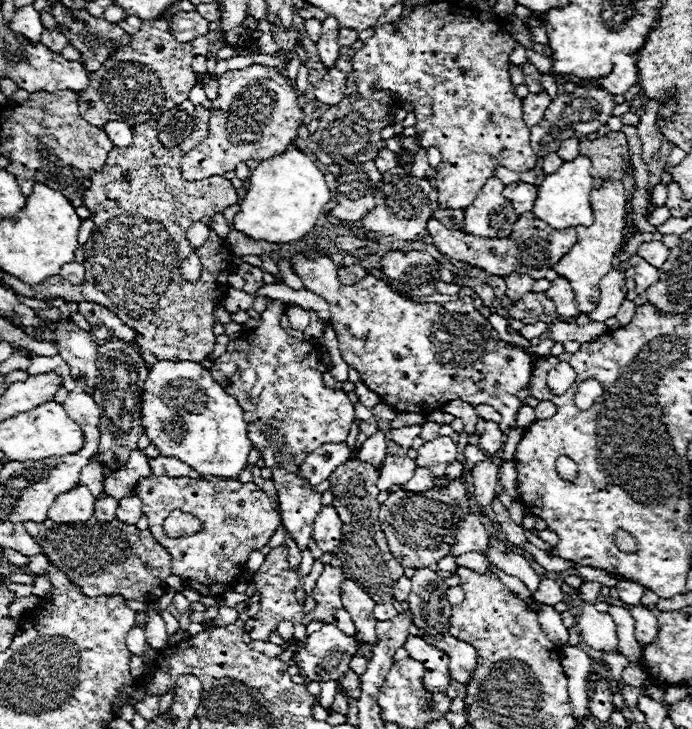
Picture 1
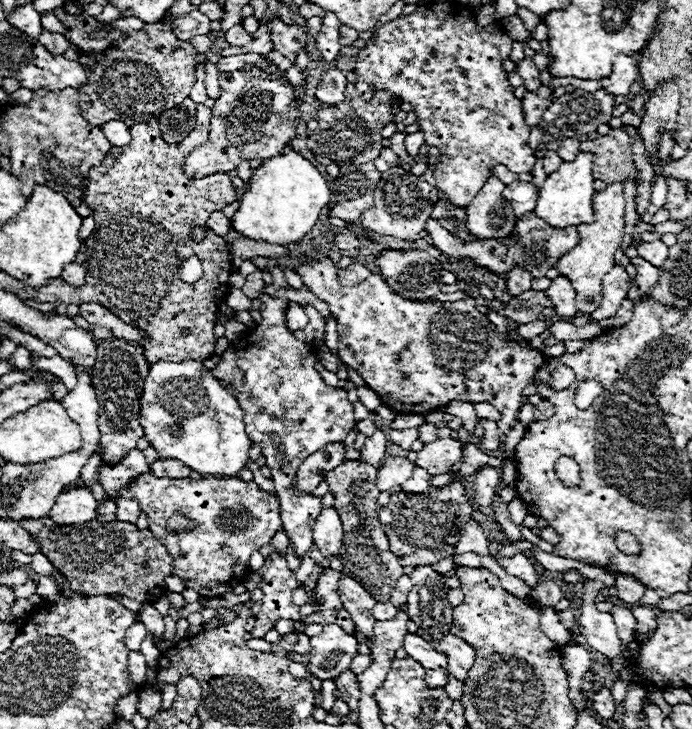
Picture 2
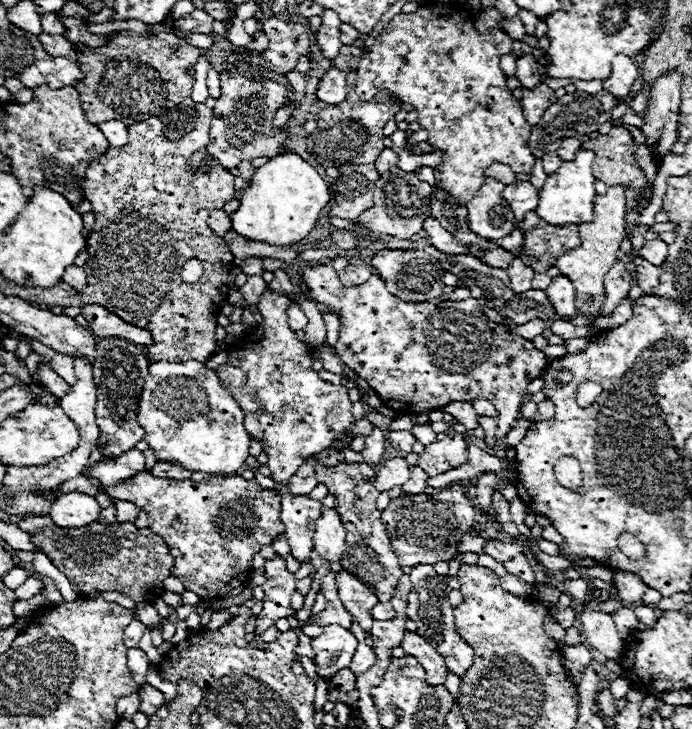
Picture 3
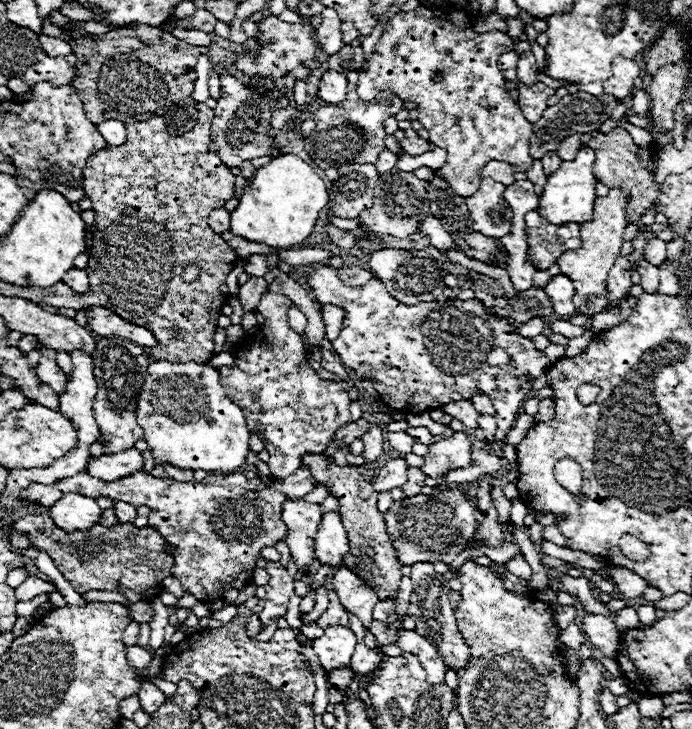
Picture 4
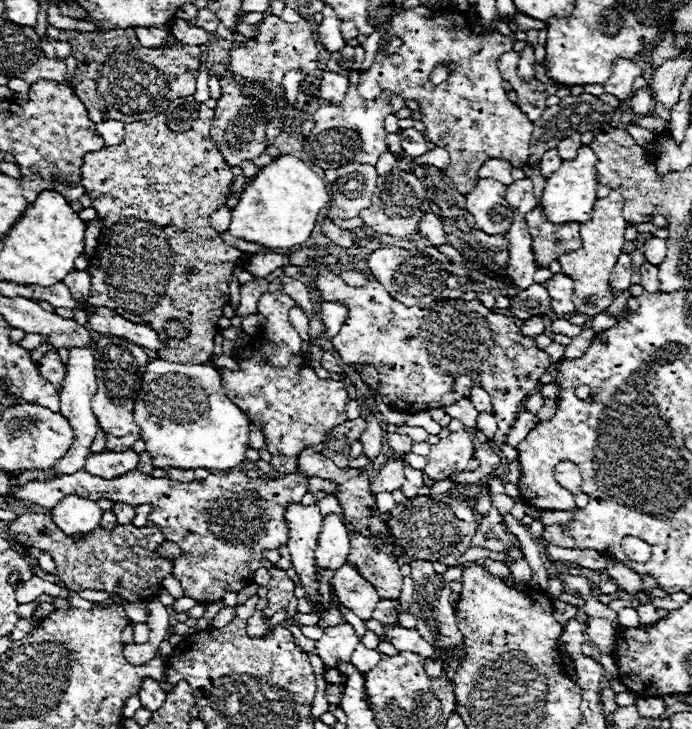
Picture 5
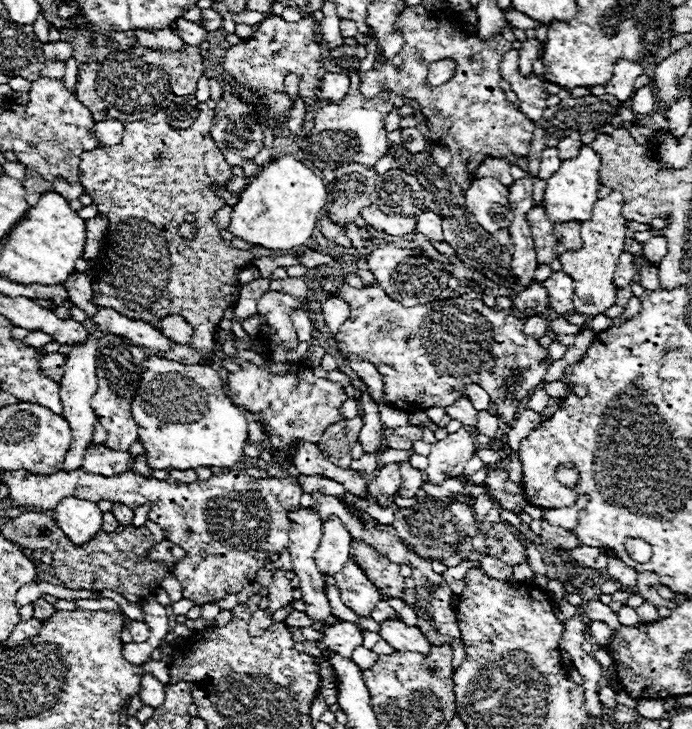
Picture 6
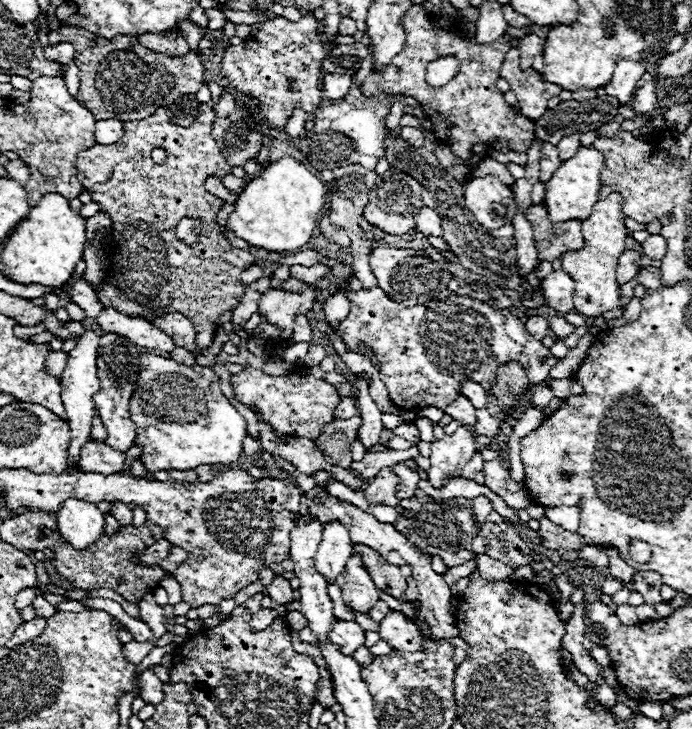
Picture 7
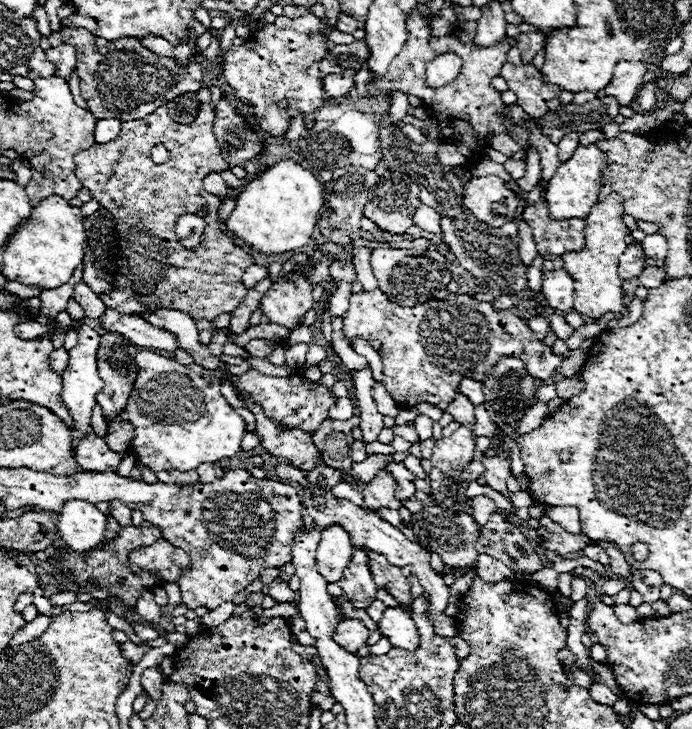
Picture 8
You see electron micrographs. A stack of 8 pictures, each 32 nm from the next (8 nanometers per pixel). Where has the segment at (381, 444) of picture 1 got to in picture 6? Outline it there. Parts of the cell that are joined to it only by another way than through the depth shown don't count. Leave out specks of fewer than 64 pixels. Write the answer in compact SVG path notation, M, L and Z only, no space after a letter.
M368 394L360 396L360 408L362 408L362 420L364 420L364 428L358 436L358 442L362 444L366 454L376 454L380 452L382 446L382 422L378 416L378 406L372 402L372 398Z

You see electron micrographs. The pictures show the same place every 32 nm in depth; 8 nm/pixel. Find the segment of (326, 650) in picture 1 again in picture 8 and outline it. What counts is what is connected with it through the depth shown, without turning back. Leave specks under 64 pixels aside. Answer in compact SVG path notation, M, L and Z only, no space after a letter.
M352 618L352 620L340 620L340 624L334 630L332 640L336 644L340 644L346 652L356 652L358 648L362 648L368 640L370 630L362 626L360 620Z

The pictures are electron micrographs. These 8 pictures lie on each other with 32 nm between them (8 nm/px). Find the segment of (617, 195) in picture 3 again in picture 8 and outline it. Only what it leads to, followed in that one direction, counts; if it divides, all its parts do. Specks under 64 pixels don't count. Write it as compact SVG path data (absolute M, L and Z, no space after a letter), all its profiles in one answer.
M612 192L602 202L592 208L592 216L588 216L584 226L586 246L580 252L566 252L562 256L564 270L574 278L576 292L574 292L574 310L590 316L600 318L606 312L622 312L622 280L618 278L618 258L626 248L628 228L622 222L624 216L624 200L620 194Z

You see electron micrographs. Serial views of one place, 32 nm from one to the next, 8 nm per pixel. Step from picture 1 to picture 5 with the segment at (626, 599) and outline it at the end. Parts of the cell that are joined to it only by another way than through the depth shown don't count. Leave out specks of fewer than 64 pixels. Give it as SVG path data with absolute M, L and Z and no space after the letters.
M608 560L606 574L616 582L620 592L626 592L628 596L638 596L642 592L642 580L632 572L630 568L624 568L624 564L616 564L614 560Z

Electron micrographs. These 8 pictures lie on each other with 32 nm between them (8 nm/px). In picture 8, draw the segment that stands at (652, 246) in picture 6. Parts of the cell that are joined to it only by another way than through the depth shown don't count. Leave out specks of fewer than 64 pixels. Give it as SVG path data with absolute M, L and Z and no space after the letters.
M648 234L642 242L642 248L644 248L644 254L652 260L664 260L666 258L666 240L664 236L660 234Z

